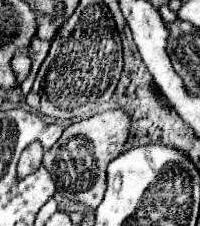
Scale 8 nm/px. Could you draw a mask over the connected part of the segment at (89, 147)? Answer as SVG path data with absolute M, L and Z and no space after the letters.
M121 108L73 122L63 130L61 138L49 150L45 150L41 166L49 170L49 174L55 180L57 192L63 198L83 202L91 210L95 210L105 194L105 168L113 158L117 158L123 152L123 144L129 136L129 130L131 118Z

